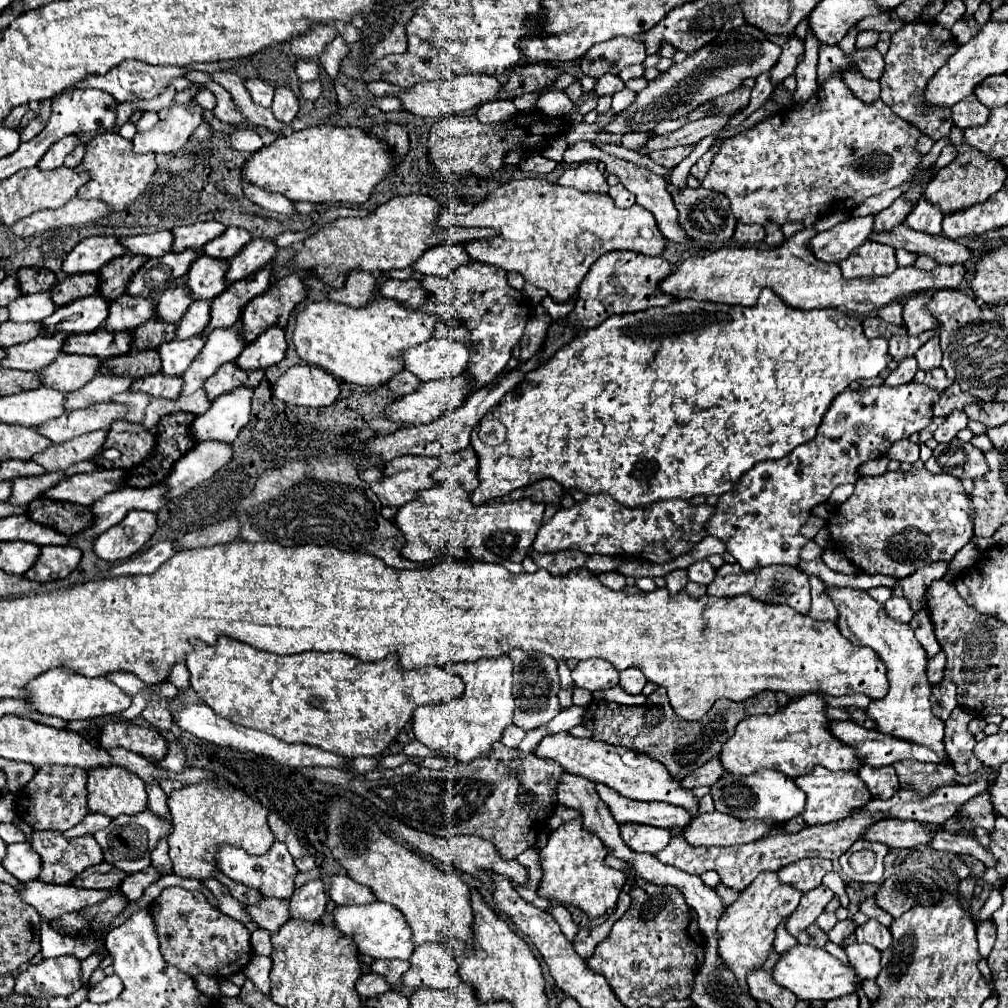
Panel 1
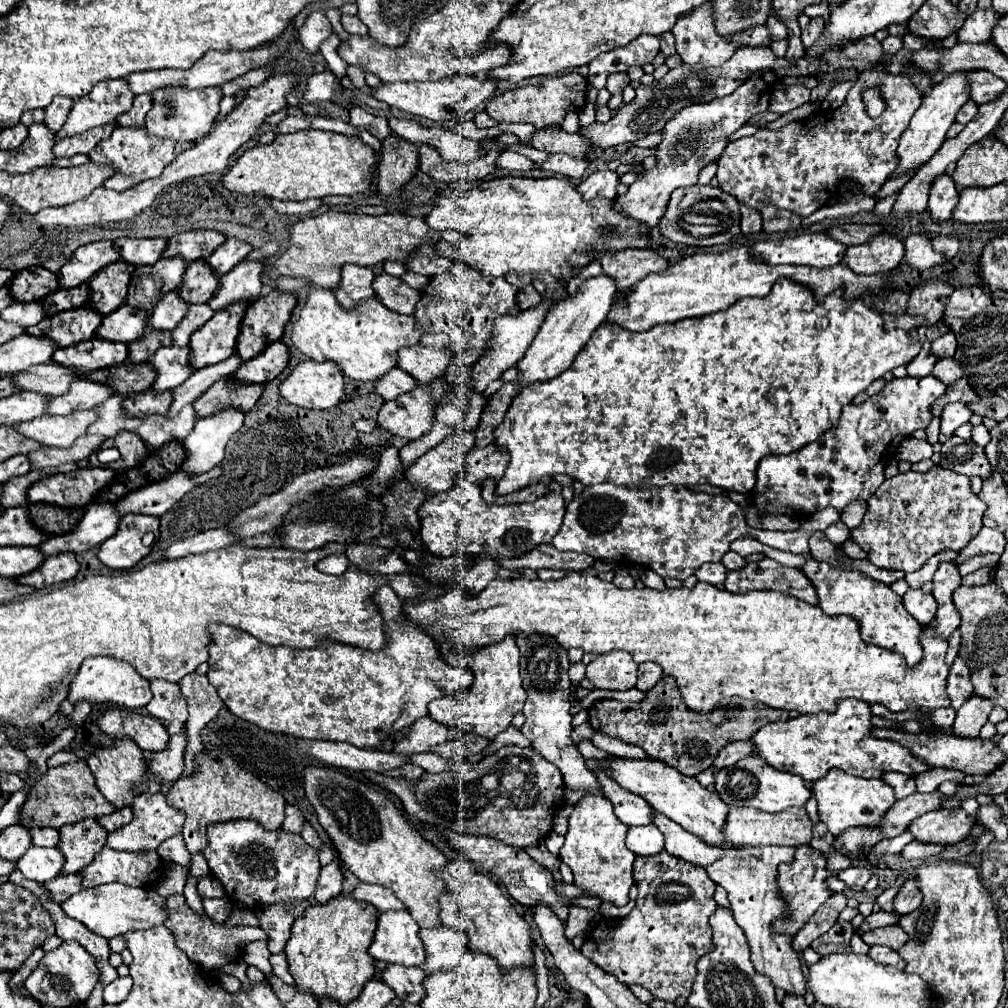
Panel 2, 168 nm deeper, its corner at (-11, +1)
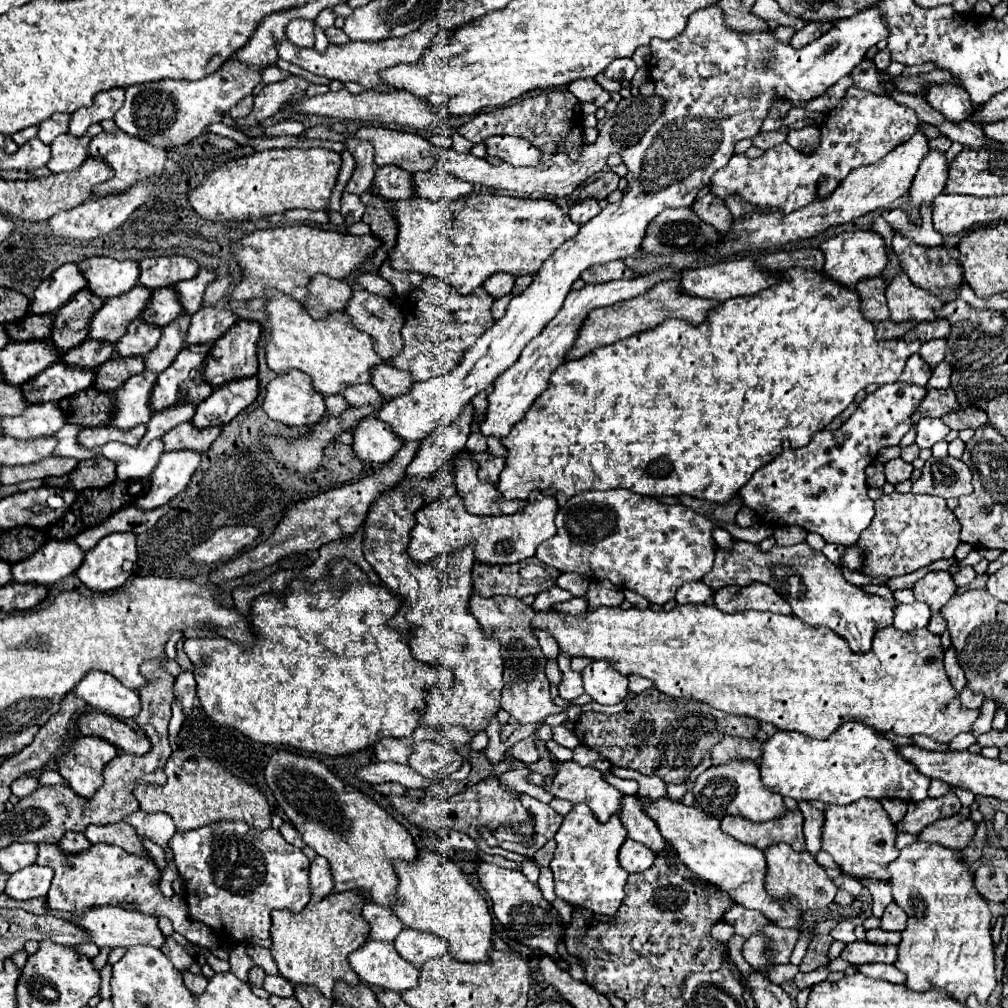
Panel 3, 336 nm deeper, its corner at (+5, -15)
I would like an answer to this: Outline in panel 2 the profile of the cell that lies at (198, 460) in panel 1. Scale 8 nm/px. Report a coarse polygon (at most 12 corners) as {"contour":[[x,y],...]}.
{"contour":[[220,466],[190,478],[166,480],[130,492],[118,514],[162,516],[186,492],[220,476]]}

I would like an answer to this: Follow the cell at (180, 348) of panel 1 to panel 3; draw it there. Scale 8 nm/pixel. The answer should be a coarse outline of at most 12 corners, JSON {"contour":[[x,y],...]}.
{"contour":[[140,372],[116,390],[110,424],[122,430],[152,416],[158,374]]}

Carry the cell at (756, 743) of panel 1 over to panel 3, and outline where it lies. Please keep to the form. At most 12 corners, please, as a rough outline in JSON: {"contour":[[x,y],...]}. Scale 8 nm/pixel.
{"contour":[[862,722],[776,732],[768,790],[794,800],[928,798],[930,780]]}

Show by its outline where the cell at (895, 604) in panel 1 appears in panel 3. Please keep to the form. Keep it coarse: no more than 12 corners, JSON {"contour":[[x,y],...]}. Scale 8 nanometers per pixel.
{"contour":[[924,602],[898,604],[894,628],[926,628],[930,608]]}

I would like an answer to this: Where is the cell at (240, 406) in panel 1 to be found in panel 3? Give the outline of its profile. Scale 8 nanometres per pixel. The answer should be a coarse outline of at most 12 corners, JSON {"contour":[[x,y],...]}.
{"contour":[[164,452],[152,472],[144,510],[158,508],[188,488],[200,452]]}

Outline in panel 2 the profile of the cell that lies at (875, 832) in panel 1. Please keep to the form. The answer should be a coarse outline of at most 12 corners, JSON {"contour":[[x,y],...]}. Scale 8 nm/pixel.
{"contour":[[940,808],[908,828],[916,840],[956,844],[976,820],[964,808]]}

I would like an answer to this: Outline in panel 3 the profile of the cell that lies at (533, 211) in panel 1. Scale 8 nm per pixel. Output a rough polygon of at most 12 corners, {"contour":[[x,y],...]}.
{"contour":[[546,198],[394,202],[396,270],[460,294],[576,236]]}

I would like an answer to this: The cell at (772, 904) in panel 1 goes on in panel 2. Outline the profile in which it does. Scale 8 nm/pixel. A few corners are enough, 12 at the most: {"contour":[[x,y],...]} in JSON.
{"contour":[[808,844],[780,864],[790,908],[774,930],[798,932],[832,896],[826,858]]}

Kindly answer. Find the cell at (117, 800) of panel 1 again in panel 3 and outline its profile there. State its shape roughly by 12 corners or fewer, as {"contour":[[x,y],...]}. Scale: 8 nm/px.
{"contour":[[80,736],[58,760],[58,772],[90,800],[104,784],[104,764],[118,750]]}

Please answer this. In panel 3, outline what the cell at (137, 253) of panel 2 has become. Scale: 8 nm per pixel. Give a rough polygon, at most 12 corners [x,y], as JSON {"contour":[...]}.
{"contour":[[94,256],[78,262],[104,300],[138,284],[134,260]]}

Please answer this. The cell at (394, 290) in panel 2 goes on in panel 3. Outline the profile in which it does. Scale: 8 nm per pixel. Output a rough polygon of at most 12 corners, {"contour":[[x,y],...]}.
{"contour":[[354,290],[346,304],[358,330],[390,360],[402,350],[404,316],[388,298]]}

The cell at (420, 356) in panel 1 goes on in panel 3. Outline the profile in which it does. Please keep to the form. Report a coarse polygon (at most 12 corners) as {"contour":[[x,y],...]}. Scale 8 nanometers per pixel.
{"contour":[[392,364],[372,368],[372,382],[382,396],[396,398],[412,388],[410,372]]}

